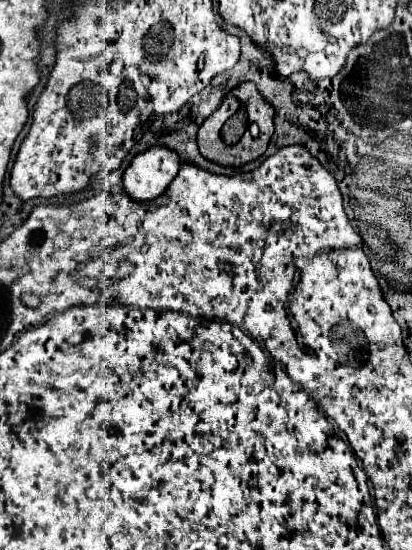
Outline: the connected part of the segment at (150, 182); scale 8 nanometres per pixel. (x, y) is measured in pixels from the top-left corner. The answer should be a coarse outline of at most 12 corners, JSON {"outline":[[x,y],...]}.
{"outline":[[168,146],[134,156],[122,184],[134,200],[154,200],[176,176]]}

